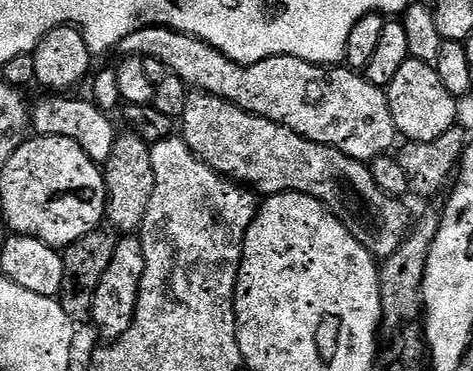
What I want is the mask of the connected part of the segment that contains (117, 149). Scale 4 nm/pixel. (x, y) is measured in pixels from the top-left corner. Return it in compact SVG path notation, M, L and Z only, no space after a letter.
M133 131L119 132L116 143L112 147L112 155L104 162L104 176L106 179L105 220L122 235L130 235L141 230L142 220L148 211L148 199L152 199L154 186L150 145Z

